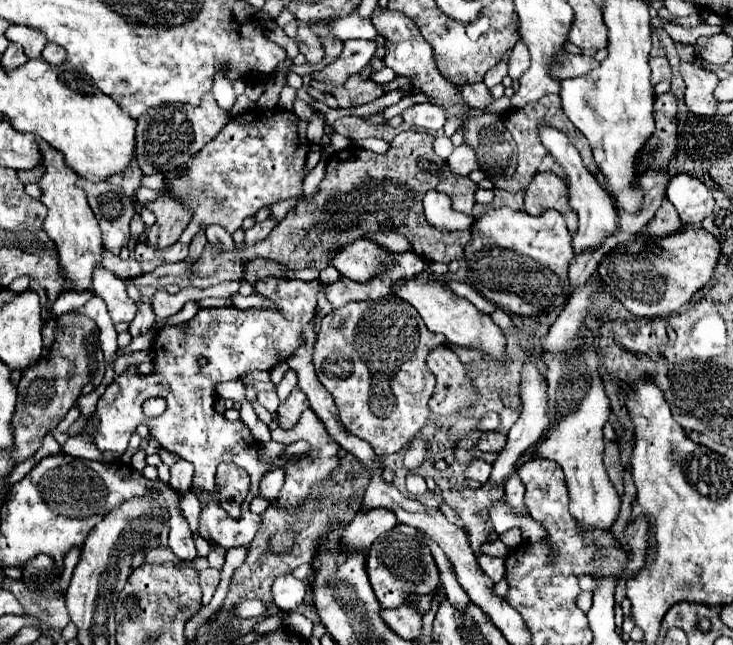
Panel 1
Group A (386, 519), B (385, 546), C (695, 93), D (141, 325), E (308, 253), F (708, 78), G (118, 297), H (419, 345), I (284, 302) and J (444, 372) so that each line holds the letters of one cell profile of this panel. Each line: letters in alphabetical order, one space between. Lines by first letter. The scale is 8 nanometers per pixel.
A
B
C F
D
E
G
H
I
J

